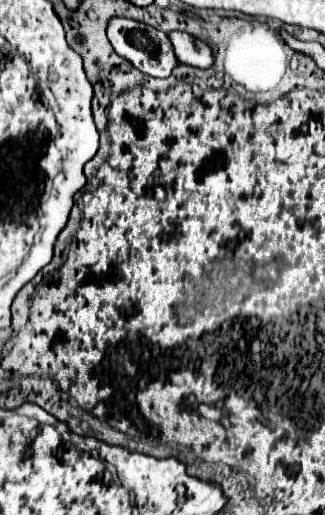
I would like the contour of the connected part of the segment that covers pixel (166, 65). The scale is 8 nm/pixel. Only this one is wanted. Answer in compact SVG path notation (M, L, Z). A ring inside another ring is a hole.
M110 18L108 28L106 28L106 36L112 44L112 48L124 56L126 60L130 60L140 72L154 76L154 78L166 78L170 76L172 68L178 64L178 60L174 58L174 52L170 50L170 40L164 32L154 30L152 26L132 20L132 18Z

